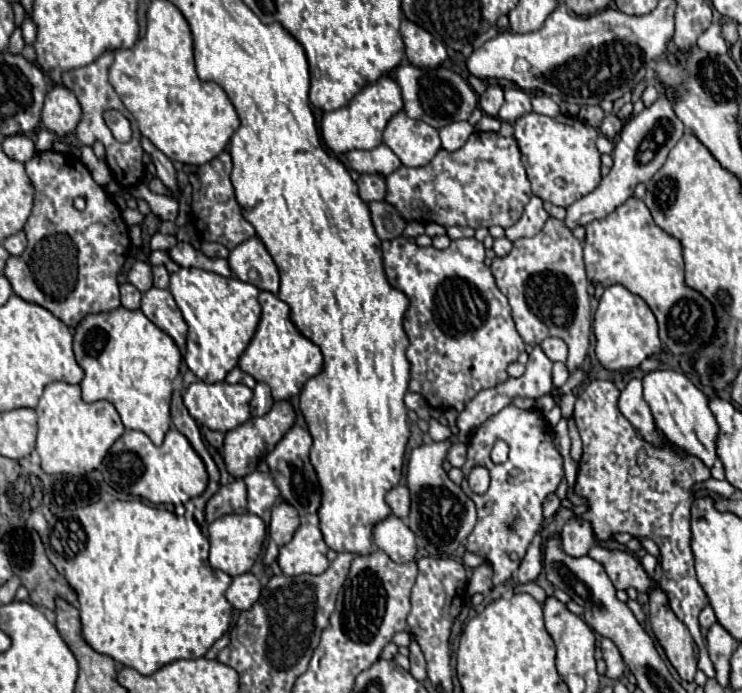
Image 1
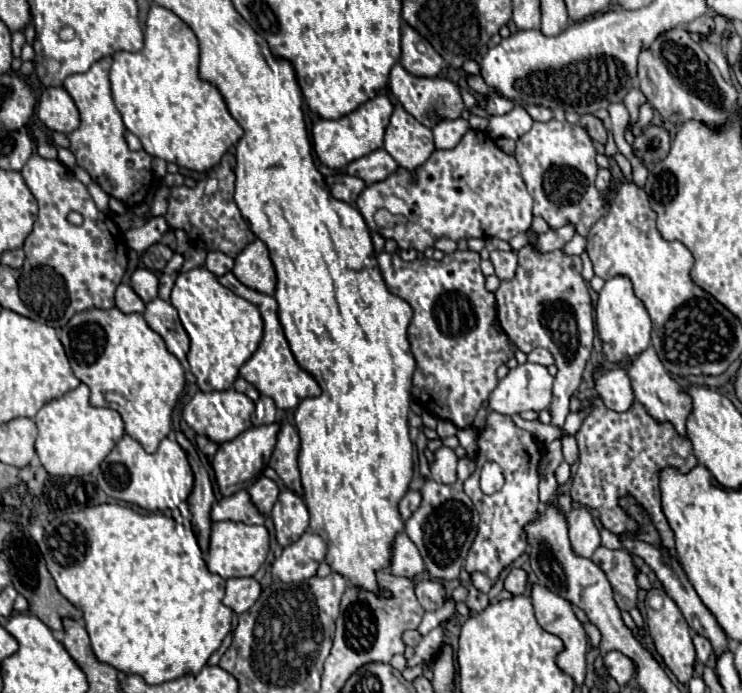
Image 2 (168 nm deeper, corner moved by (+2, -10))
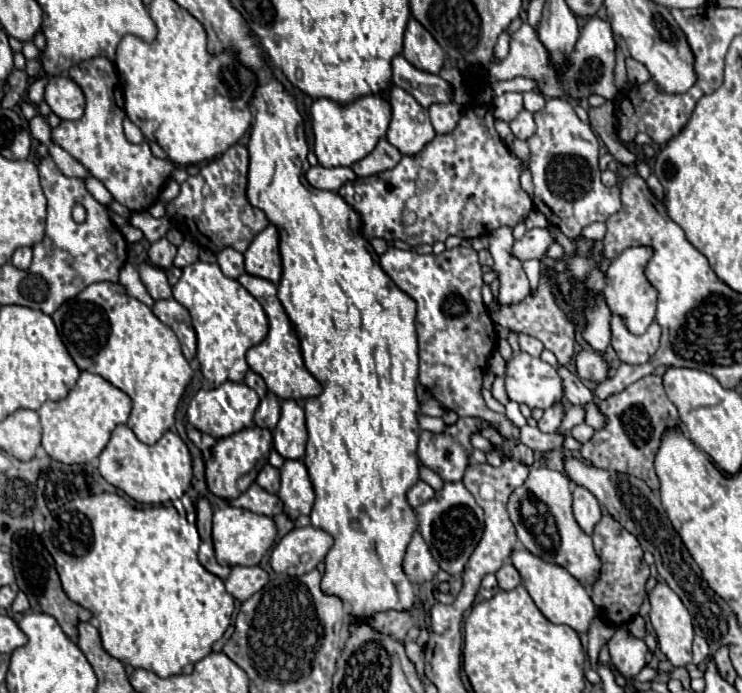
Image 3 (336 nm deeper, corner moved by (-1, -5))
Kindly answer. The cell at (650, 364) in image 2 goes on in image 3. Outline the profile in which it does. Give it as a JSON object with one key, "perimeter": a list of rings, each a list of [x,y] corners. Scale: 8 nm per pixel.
{"perimeter":[[[611,317],[611,347],[617,351],[621,363],[645,365],[651,355],[657,353],[659,337],[661,327],[657,323],[653,323],[645,335],[631,335],[629,331],[625,331],[621,319]]]}

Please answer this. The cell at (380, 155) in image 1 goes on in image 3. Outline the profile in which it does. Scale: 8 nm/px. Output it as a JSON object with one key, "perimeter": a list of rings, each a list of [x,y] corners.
{"perimeter":[[[381,139],[377,143],[377,147],[367,155],[363,157],[361,161],[353,163],[353,171],[357,177],[371,177],[371,175],[377,175],[377,173],[383,173],[383,171],[389,171],[393,169],[399,161],[401,161],[401,153],[397,147],[393,147],[387,139]]]}

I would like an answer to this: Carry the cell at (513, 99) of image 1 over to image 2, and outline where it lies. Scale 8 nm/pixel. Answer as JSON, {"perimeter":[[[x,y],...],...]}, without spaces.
{"perimeter":[[[516,106],[512,112],[504,114],[504,116],[492,116],[490,124],[488,124],[488,134],[492,138],[512,138],[518,140],[522,134],[526,134],[532,128],[534,120],[530,118],[530,114],[522,108]]]}

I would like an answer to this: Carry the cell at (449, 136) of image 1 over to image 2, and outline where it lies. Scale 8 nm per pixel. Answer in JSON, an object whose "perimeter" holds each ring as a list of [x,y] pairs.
{"perimeter":[[[456,118],[456,120],[440,120],[432,132],[434,132],[434,144],[440,150],[450,150],[454,148],[460,138],[464,136],[464,132],[470,128],[466,118]]]}

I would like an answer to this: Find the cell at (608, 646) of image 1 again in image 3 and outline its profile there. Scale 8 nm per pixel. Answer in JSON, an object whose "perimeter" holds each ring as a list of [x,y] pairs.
{"perimeter":[[[615,631],[615,635],[609,639],[609,655],[613,665],[625,677],[633,677],[645,665],[647,645],[641,639],[627,635],[627,631]]]}

